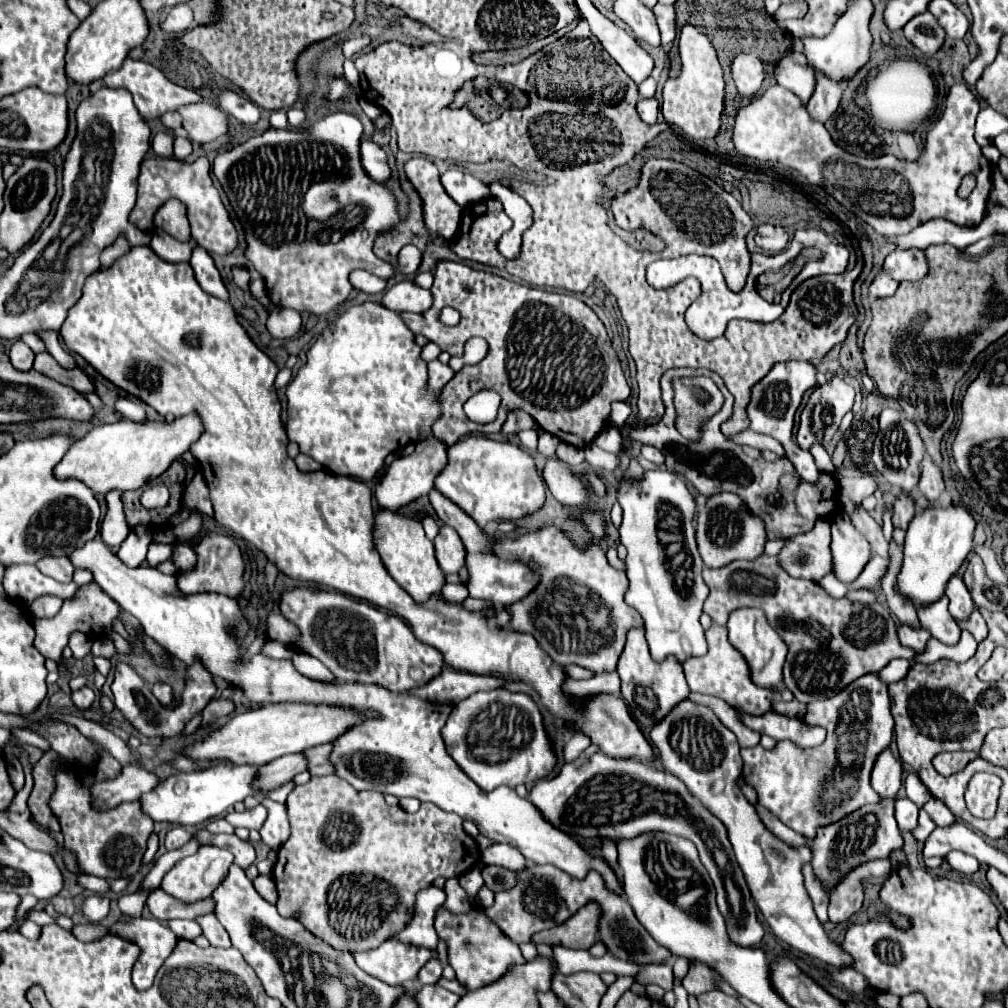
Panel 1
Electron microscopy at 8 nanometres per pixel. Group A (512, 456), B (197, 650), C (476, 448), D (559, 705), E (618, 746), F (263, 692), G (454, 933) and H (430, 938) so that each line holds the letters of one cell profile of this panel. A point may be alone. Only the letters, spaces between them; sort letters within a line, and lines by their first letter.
A C
B F
D E
G
H

